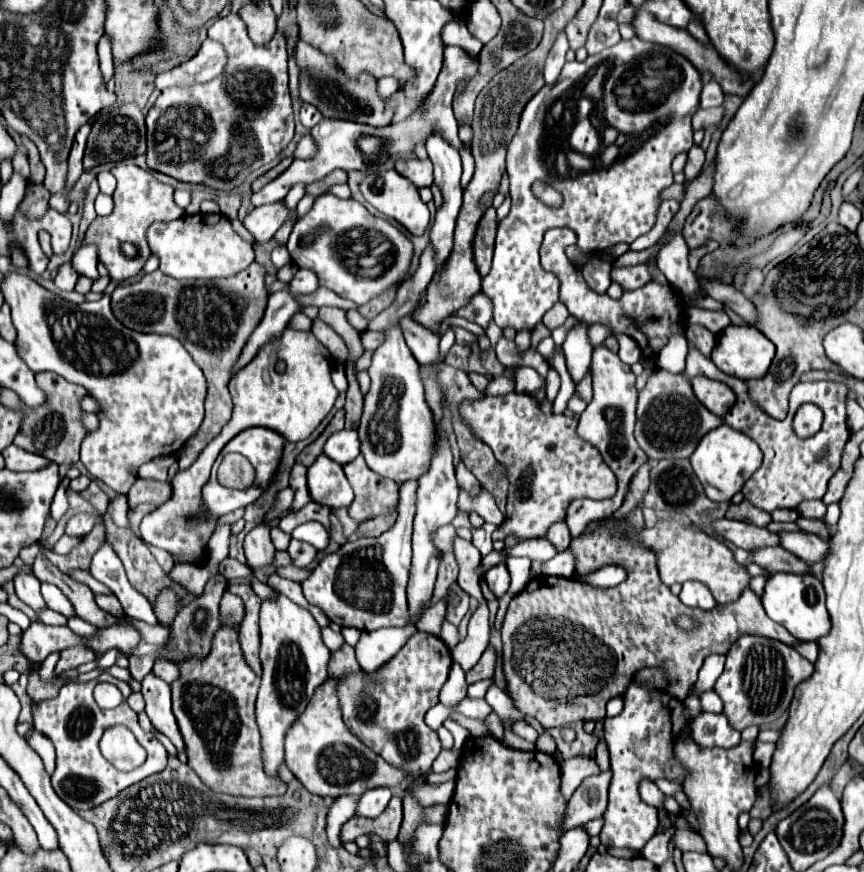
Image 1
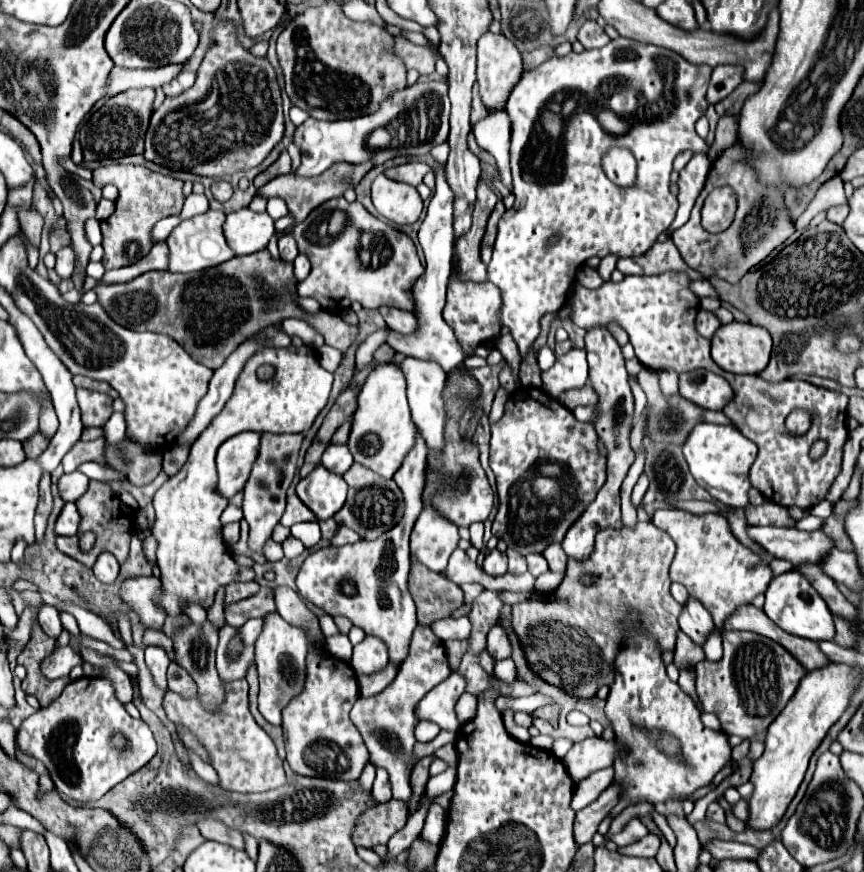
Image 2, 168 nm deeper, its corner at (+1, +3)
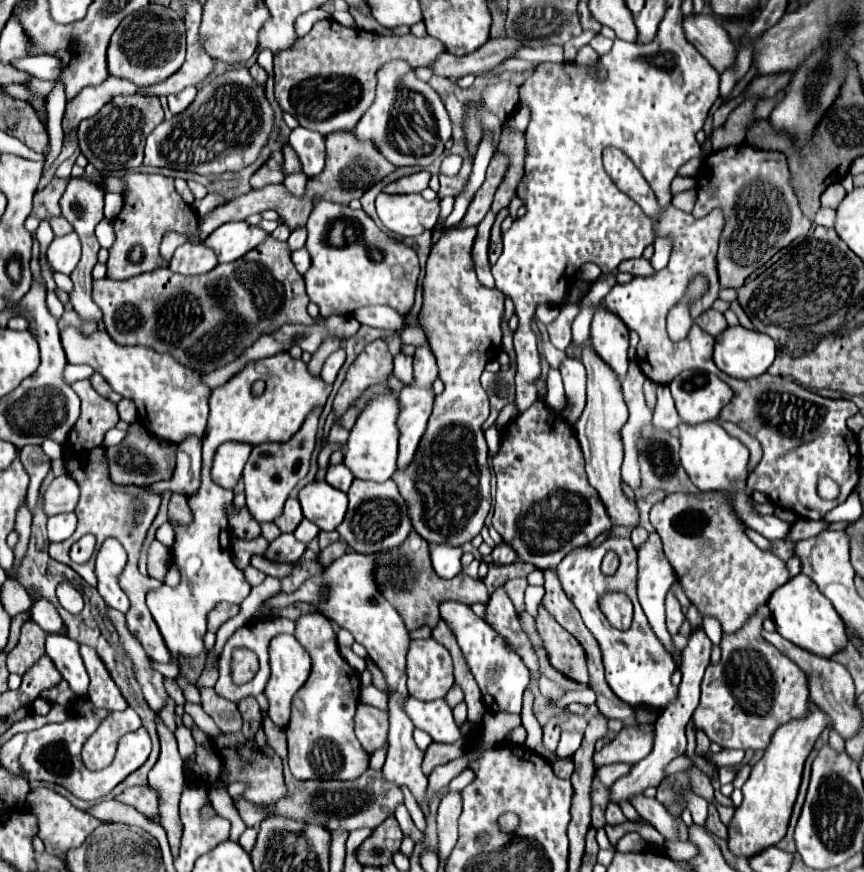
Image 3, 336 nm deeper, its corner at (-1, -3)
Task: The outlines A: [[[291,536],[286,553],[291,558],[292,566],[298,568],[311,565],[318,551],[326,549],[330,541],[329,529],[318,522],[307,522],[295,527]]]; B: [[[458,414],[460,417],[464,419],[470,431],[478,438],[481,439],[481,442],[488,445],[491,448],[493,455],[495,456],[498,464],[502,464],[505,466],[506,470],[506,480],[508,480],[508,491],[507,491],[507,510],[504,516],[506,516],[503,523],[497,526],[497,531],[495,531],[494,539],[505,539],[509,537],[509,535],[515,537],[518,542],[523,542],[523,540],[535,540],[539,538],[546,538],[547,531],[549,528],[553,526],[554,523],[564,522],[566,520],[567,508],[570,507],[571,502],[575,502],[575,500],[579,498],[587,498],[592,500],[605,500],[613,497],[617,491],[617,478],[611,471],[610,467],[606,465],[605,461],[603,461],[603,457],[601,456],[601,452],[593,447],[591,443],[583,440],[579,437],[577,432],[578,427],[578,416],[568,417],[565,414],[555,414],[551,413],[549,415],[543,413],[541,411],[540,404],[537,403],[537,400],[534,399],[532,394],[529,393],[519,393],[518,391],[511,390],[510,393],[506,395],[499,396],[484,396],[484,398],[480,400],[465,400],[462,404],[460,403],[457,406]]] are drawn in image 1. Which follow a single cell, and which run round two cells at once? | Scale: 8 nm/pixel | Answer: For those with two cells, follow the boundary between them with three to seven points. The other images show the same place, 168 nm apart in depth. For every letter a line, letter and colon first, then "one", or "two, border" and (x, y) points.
A: two, border (292, 538), (309, 542), (318, 550)
B: one

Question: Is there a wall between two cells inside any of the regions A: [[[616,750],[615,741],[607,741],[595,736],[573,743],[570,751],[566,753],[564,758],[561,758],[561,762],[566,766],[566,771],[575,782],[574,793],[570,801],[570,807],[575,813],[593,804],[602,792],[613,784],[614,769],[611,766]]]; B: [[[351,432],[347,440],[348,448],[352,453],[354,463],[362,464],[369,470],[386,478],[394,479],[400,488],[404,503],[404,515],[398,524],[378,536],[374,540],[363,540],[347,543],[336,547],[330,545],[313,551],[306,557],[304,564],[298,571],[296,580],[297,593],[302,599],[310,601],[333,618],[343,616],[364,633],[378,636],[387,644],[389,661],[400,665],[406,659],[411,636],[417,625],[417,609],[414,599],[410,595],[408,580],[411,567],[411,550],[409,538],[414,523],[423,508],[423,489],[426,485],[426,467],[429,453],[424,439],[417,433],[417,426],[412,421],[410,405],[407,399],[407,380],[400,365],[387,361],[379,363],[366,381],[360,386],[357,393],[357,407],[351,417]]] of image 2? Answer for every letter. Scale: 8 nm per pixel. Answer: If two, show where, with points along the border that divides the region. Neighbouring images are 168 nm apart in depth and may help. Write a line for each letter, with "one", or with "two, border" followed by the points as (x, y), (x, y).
A: two, border (610, 767), (598, 769), (575, 783)
B: two, border (417, 433), (410, 449), (393, 474), (393, 478)

